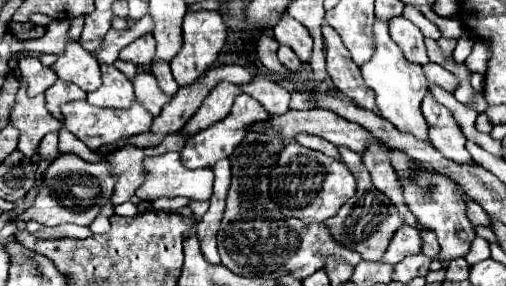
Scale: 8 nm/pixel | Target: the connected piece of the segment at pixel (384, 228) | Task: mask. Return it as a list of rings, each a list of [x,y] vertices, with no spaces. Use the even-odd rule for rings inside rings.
[[[338,147],[340,157],[344,159],[346,165],[354,167],[354,175],[358,179],[358,191],[352,199],[348,199],[348,203],[342,205],[342,209],[326,219],[324,223],[330,227],[334,239],[346,247],[354,247],[364,261],[378,261],[380,255],[386,253],[386,247],[390,245],[390,239],[394,237],[394,231],[398,231],[398,227],[402,227],[402,217],[398,215],[398,207],[394,207],[394,203],[390,203],[390,199],[386,195],[382,195],[372,183],[370,183],[370,173],[366,171],[364,163],[360,161],[360,155],[346,149],[346,147]]]

